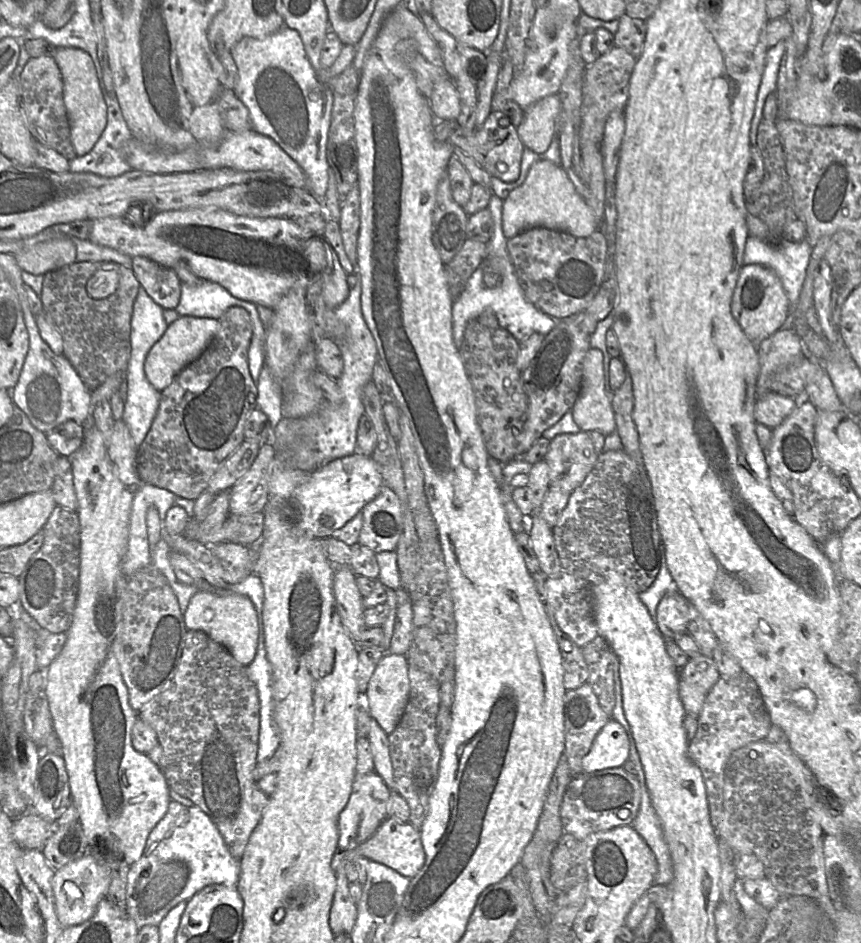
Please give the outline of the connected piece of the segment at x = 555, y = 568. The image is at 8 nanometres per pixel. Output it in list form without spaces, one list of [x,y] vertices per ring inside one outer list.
[[[538,511],[529,519],[529,537],[540,564],[540,571],[547,577],[561,574],[564,570],[555,548],[552,529]]]

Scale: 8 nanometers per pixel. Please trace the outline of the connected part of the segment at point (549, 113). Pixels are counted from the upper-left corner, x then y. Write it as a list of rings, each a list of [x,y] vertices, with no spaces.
[[[558,94],[546,96],[525,110],[522,122],[516,127],[524,147],[542,156],[556,135],[556,119],[561,111],[562,105]]]

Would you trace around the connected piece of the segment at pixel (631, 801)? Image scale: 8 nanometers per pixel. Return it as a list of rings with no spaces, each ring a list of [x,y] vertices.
[[[623,767],[609,768],[574,776],[563,796],[560,817],[564,833],[584,840],[591,833],[630,826],[641,802],[639,781]]]

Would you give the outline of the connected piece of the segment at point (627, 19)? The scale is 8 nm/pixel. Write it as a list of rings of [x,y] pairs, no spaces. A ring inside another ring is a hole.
[[[624,13],[618,18],[619,27],[614,34],[615,47],[623,48],[635,58],[642,53],[646,38],[645,20],[634,18]]]

